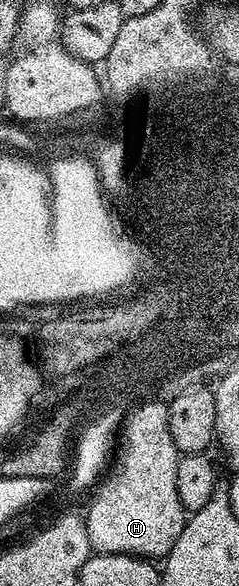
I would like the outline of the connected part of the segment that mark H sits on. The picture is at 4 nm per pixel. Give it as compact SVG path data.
M146 401L148 402L136 407L130 415L125 415L112 465L97 483L93 491L94 499L91 500L90 507L84 510L84 517L91 551L100 554L132 554L136 558L162 560L169 554L172 544L176 544L180 532L185 528L188 512L182 507L180 496L176 494L176 466L180 452L168 428L167 403Z

